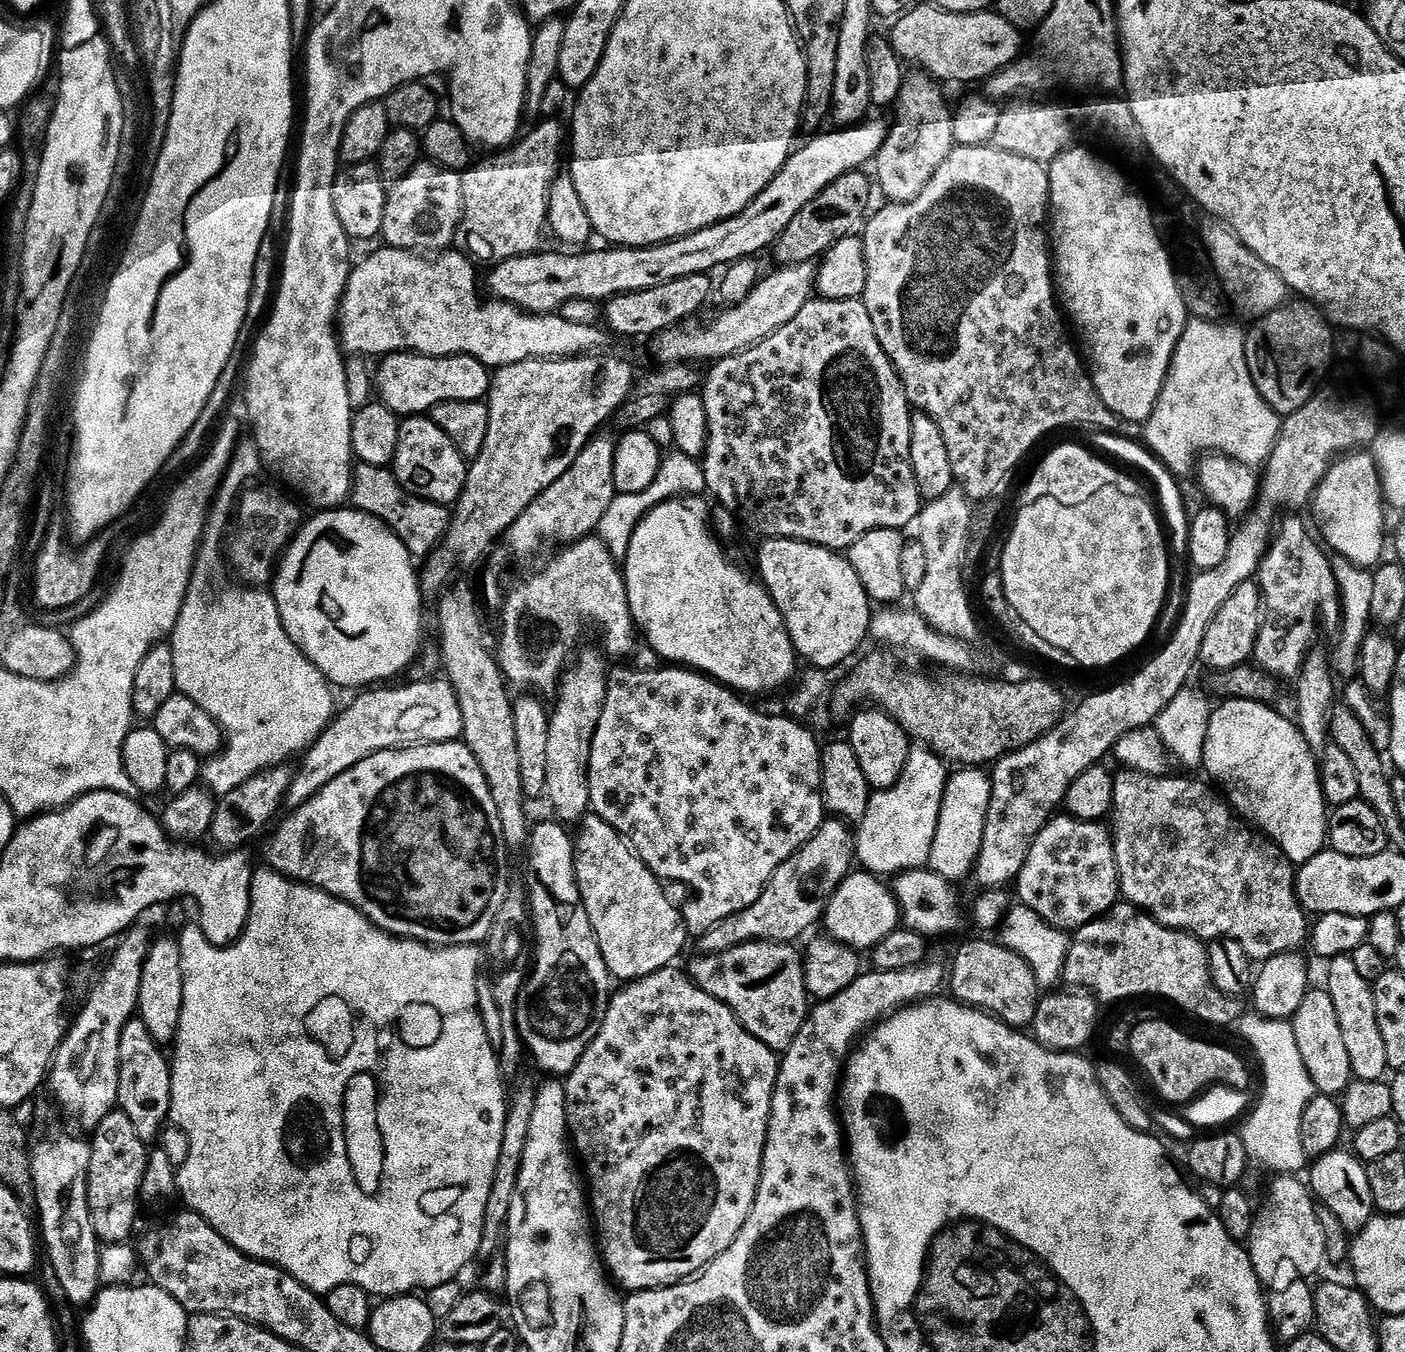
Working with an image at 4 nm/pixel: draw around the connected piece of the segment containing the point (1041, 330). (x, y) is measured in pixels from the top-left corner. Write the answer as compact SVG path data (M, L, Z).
M991 144L956 146L918 198L905 204L888 202L884 206L881 212L873 211L862 228L868 270L866 290L862 299L870 314L870 322L874 322L874 334L878 334L882 350L886 350L890 362L896 367L896 373L900 375L904 384L909 405L924 412L938 424L949 450L955 483L969 500L988 502L988 499L1007 482L1008 475L1023 462L1024 455L1055 428L1068 428L1071 424L1112 428L1118 424L1118 417L1104 405L1092 384L1089 369L1066 327L1066 316L1058 303L1058 289L1054 283L1054 261L1050 251L1050 232L1046 227L1050 220L1050 178L1045 165L1033 159L1022 158L1019 154L996 149Z

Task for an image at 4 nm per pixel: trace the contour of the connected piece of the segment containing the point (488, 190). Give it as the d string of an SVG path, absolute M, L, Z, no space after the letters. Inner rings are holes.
M544 118L540 122L515 146L489 155L492 157L481 164L473 163L461 175L464 213L459 235L462 240L464 236L468 247L464 248L473 261L495 266L510 258L532 256L545 247L548 199L551 184L562 172L560 159L566 156L566 128L556 118Z

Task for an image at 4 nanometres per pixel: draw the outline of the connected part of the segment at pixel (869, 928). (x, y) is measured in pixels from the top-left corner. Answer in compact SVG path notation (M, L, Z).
M849 872L848 877L840 883L838 890L828 901L828 909L824 911L822 924L823 927L828 927L827 935L857 950L871 950L886 938L890 938L890 934L894 934L897 928L901 927L902 915L895 891L884 884L887 883L871 872Z

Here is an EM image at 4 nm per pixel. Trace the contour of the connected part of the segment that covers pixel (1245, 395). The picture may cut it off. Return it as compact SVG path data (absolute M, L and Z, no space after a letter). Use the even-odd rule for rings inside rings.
M1192 318L1184 328L1158 402L1150 418L1142 426L1145 438L1143 441L1148 450L1154 453L1172 474L1182 477L1191 470L1193 473L1196 459L1203 452L1219 452L1248 467L1258 468L1267 463L1277 444L1282 418L1266 403L1254 386L1249 363L1246 362L1246 340L1243 329L1230 326L1228 322Z

